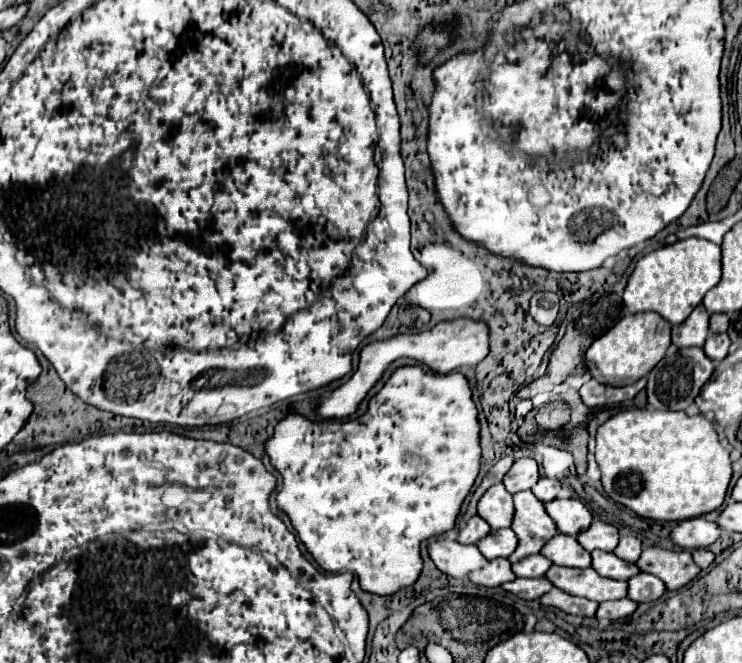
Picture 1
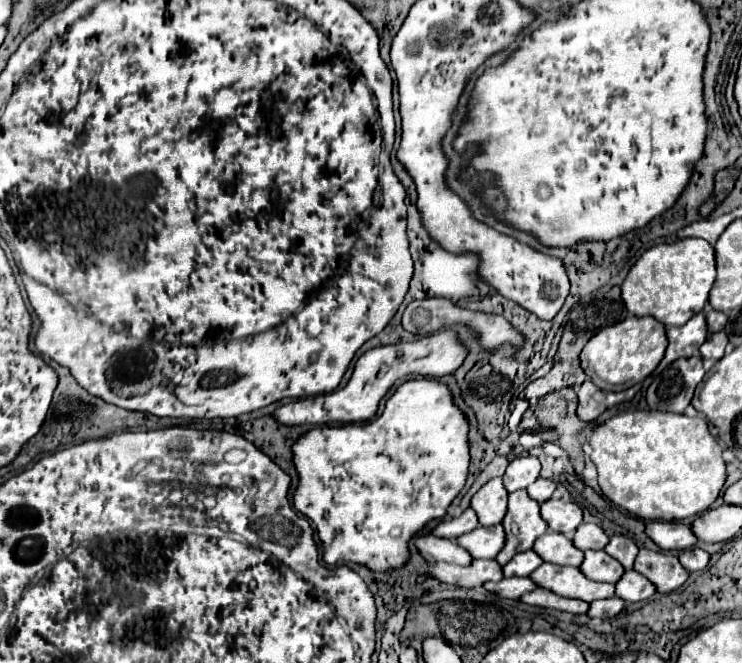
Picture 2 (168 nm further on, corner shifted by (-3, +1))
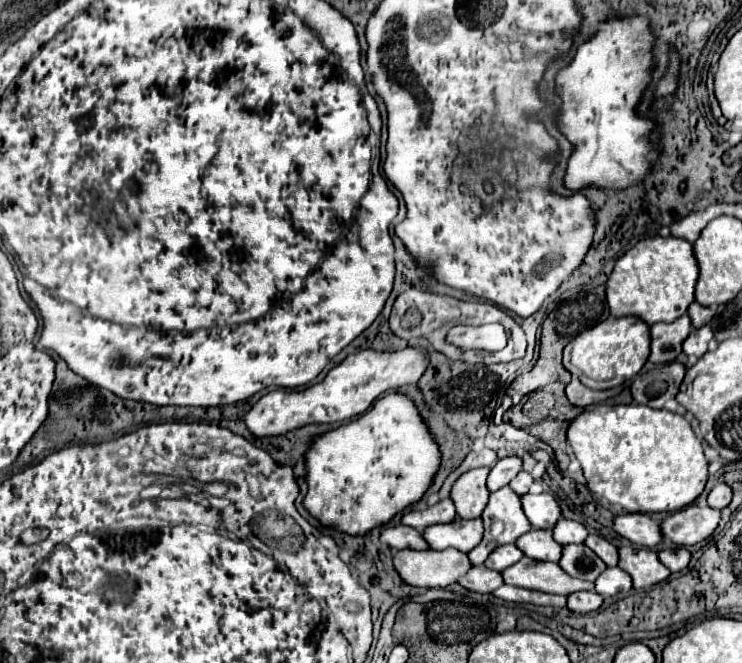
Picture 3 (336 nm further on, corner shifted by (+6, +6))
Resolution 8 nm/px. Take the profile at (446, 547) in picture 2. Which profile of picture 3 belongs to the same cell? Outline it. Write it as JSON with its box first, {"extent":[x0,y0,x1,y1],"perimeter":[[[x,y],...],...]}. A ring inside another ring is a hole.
{"extent":[380,526,428,550],"perimeter":[[[388,526],[380,532],[380,540],[384,544],[388,544],[392,550],[404,550],[404,548],[412,548],[412,550],[426,550],[428,544],[422,542],[422,534],[410,526]]]}

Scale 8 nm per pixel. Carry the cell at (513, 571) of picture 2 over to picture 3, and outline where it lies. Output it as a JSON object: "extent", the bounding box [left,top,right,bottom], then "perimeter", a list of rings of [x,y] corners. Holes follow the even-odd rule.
{"extent":[484,544,524,572],"perimeter":[[[504,544],[504,546],[498,546],[498,548],[486,558],[484,566],[490,568],[490,570],[498,570],[498,572],[502,572],[504,568],[516,564],[522,556],[524,556],[524,554],[522,554],[514,544]]]}

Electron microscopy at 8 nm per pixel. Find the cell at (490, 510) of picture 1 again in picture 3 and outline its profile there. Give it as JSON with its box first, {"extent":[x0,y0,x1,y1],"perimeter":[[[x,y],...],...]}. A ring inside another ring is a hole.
{"extent":[450,466,490,518],"perimeter":[[[482,466],[482,468],[474,468],[464,472],[450,490],[450,498],[456,506],[456,514],[460,514],[460,518],[480,518],[482,510],[486,508],[486,500],[488,500],[488,488],[486,488],[486,476],[488,476],[490,468]]]}

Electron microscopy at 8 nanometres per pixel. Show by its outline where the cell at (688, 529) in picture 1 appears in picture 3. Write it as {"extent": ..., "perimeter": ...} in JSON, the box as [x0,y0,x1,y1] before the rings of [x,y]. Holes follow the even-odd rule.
{"extent":[612,514,662,548],"perimeter":[[[620,514],[620,516],[614,516],[612,524],[614,524],[612,528],[620,536],[624,536],[626,540],[638,546],[652,548],[662,540],[660,524],[654,522],[648,514]]]}

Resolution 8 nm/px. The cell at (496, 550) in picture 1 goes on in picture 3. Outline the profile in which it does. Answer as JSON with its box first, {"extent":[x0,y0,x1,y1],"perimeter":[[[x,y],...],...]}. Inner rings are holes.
{"extent":[422,518,484,552],"perimeter":[[[456,518],[454,522],[448,522],[448,524],[426,526],[426,532],[422,532],[422,536],[432,550],[456,548],[456,550],[468,552],[474,546],[478,546],[478,542],[482,540],[482,532],[484,528],[480,518],[474,518],[474,520]]]}

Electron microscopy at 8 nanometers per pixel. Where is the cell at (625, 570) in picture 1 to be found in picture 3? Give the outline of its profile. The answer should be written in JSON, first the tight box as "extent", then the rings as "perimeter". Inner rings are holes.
{"extent":[558,544,606,582],"perimeter":[[[584,544],[564,546],[558,564],[566,574],[580,580],[592,580],[592,582],[606,570],[606,564]]]}

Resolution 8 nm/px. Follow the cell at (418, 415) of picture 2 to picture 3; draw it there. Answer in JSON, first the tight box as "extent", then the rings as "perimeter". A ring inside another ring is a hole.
{"extent":[304,392,438,534],"perimeter":[[[388,392],[360,418],[314,440],[314,444],[306,452],[306,470],[310,468],[306,480],[310,488],[304,498],[304,508],[326,526],[334,526],[340,532],[348,534],[364,534],[374,526],[390,522],[406,506],[418,502],[428,490],[432,476],[438,472],[438,466],[438,444],[422,422],[412,400],[404,394]]]}

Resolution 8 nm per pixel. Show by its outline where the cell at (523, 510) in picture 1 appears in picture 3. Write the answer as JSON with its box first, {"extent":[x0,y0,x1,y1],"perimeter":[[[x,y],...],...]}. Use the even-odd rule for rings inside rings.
{"extent":[468,486,532,566],"perimeter":[[[508,486],[490,494],[486,510],[482,512],[482,520],[484,538],[474,550],[468,552],[474,566],[484,564],[486,556],[494,550],[494,546],[512,544],[518,536],[532,528],[520,506],[520,496],[514,494],[514,490],[510,490]]]}

